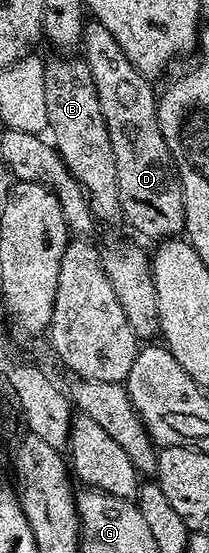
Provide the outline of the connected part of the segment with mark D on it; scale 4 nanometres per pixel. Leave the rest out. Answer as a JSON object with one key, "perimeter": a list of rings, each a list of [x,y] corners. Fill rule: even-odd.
{"perimeter":[[[88,23],[81,44],[84,49],[87,47],[85,59],[113,144],[118,197],[121,198],[124,219],[131,220],[136,230],[147,238],[164,240],[178,237],[186,227],[184,192],[175,160],[165,146],[165,138],[157,122],[157,92],[151,89],[152,81],[135,69],[129,58],[125,58],[121,46],[117,46],[117,38],[113,38],[105,26]]]}

